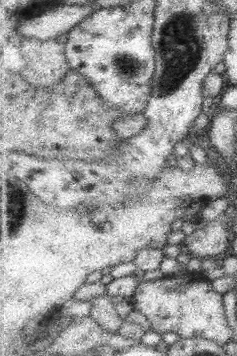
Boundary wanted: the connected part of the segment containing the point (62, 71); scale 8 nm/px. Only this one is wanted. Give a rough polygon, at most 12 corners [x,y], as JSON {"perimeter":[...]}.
{"perimeter":[[26,38],[21,75],[35,88],[71,70],[65,44]]}

